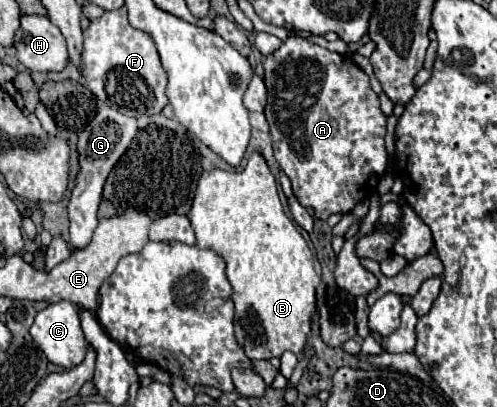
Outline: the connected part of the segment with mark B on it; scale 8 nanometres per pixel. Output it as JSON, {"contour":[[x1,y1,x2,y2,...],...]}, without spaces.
{"contour":[[253,153,243,171,221,171,213,169,203,173,195,191,193,207,189,213,195,229,197,247,213,249,225,261,225,275,233,287,235,303,235,339,243,347,245,355,255,359,281,357,283,351,299,355,305,349,307,335,311,333,311,317,315,313,315,287,321,277,315,271,313,253,307,241,297,231,293,221,285,215,277,195,275,179,259,153]]}

